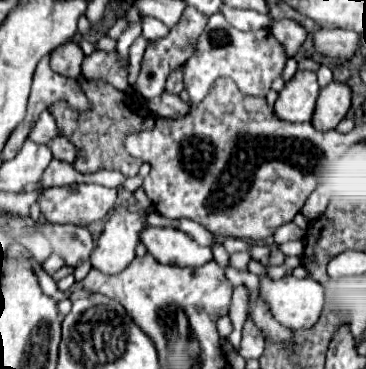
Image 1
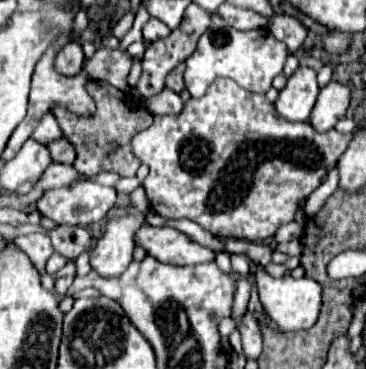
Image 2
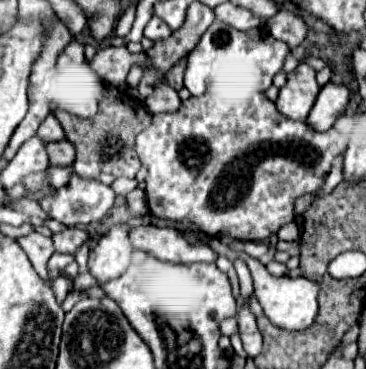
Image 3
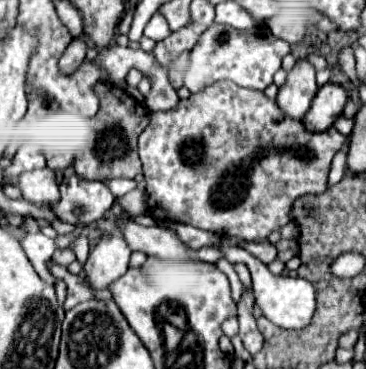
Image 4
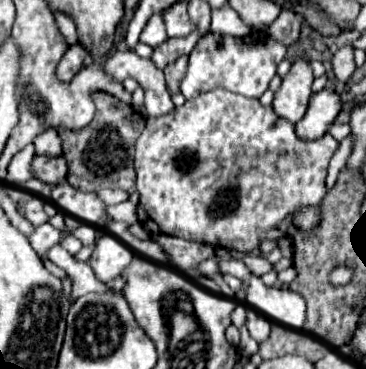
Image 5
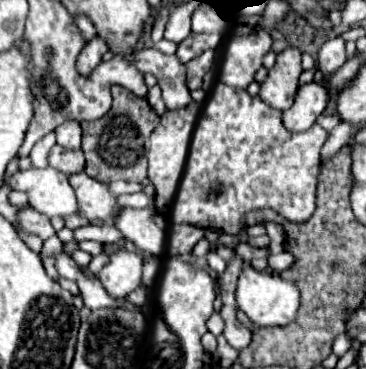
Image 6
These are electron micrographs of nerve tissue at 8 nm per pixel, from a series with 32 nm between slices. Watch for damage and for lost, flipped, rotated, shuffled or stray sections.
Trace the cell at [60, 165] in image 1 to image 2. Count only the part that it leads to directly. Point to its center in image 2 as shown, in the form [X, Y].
[58, 175]

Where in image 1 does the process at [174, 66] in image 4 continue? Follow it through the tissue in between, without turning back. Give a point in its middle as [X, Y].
[175, 82]

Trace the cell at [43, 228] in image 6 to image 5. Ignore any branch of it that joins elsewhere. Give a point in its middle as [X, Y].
[33, 210]

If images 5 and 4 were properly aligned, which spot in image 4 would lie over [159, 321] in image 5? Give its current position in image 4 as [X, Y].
[153, 331]

